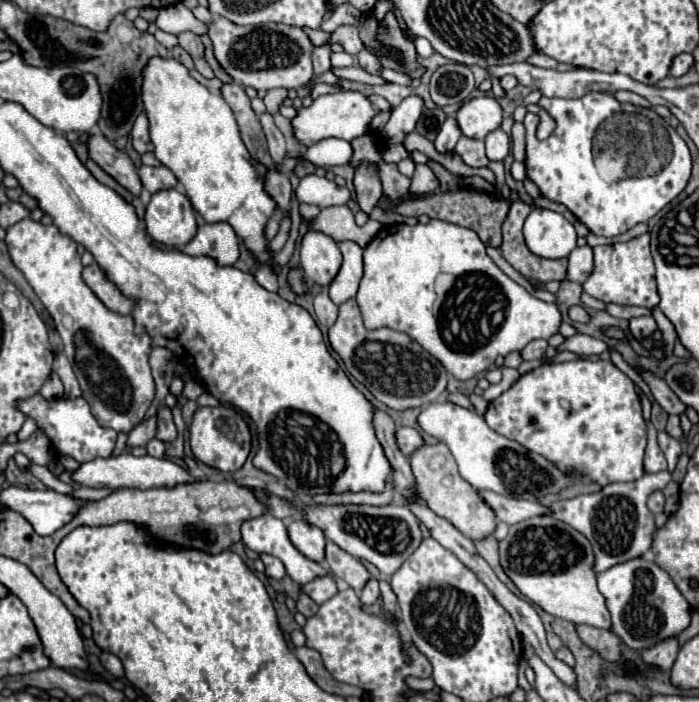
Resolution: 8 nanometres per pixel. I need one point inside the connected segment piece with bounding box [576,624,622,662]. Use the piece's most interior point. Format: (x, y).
(601, 641)

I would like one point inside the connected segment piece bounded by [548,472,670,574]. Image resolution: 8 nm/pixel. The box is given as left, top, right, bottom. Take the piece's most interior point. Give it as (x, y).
(615, 520)

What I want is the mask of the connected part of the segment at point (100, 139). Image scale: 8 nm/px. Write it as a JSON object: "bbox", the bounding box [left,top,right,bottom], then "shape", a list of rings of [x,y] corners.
{"bbox":[88,134,142,196],"shape":[[[92,134],[88,138],[88,156],[106,172],[110,174],[118,184],[122,184],[126,190],[130,190],[134,196],[140,196],[142,184],[136,174],[136,168],[126,152],[118,150],[114,144],[110,144],[102,134]]]}

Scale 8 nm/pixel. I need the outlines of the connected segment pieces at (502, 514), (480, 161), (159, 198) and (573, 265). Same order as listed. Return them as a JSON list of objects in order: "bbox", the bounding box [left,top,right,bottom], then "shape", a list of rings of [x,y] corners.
[{"bbox":[478,490,548,526],"shape":[[[478,490],[480,498],[494,510],[496,518],[500,522],[506,522],[508,526],[510,524],[518,524],[526,518],[532,518],[532,516],[540,516],[540,514],[548,514],[548,508],[532,502],[532,500],[516,500],[516,498],[506,498],[506,496],[500,496],[496,492],[490,492],[490,490]]]},{"bbox":[456,136,488,168],"shape":[[[462,136],[456,144],[456,154],[472,168],[478,168],[478,166],[486,166],[488,164],[488,158],[484,154],[484,142],[482,140],[472,140],[472,138],[466,138]]]},{"bbox":[144,188,196,248],"shape":[[[174,188],[152,196],[144,222],[150,238],[170,248],[182,248],[196,236],[196,218],[190,200]]]},{"bbox":[566,244,592,284],"shape":[[[588,244],[574,248],[568,256],[566,278],[582,284],[590,276],[590,272],[592,272],[592,248]]]}]

